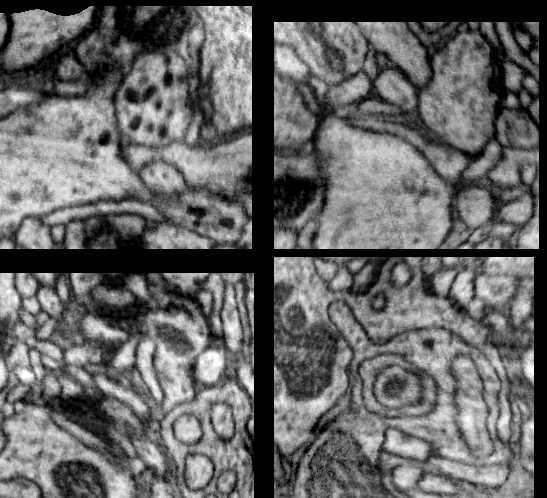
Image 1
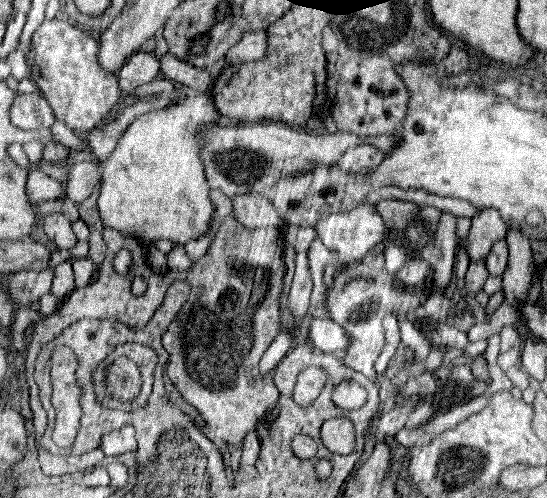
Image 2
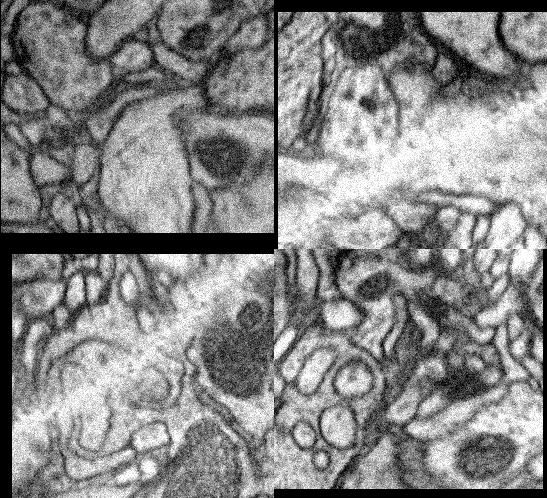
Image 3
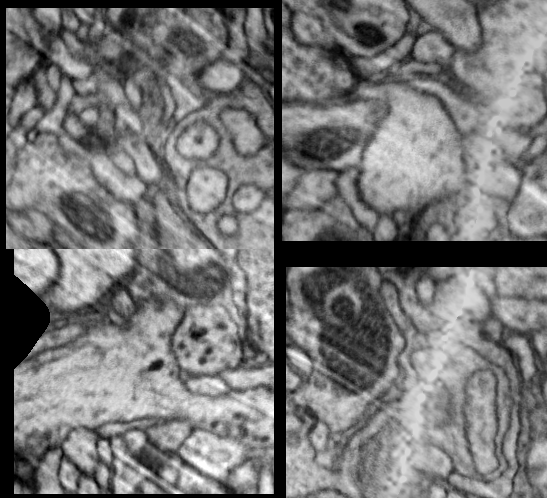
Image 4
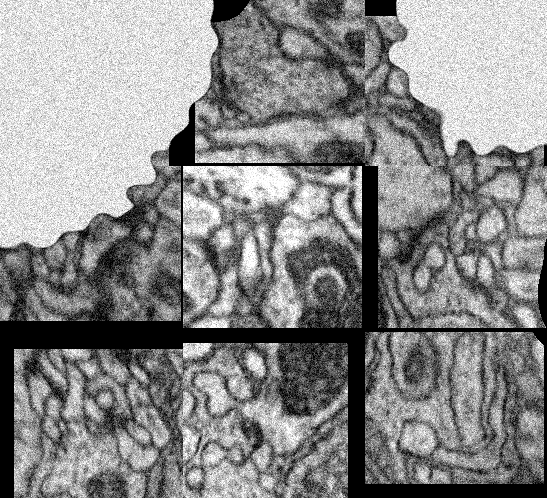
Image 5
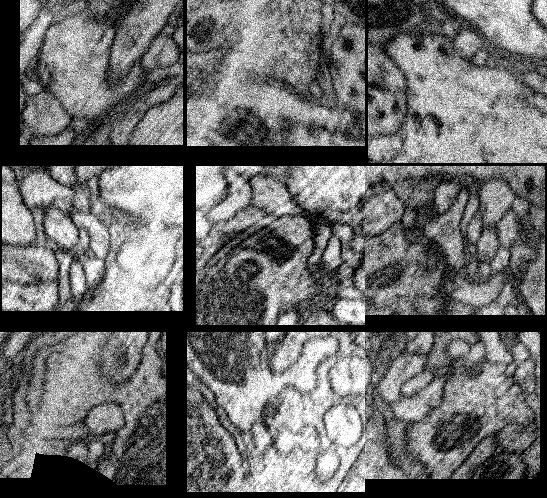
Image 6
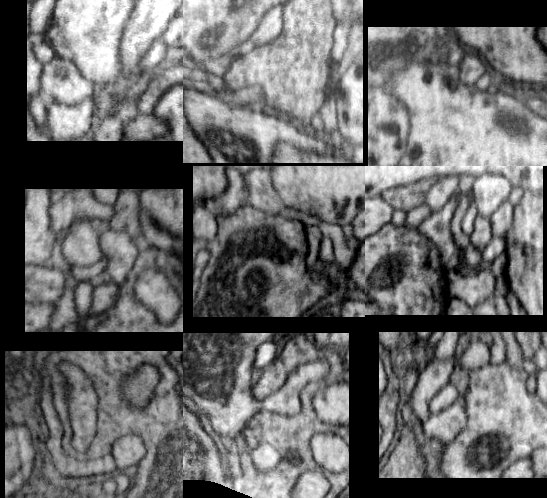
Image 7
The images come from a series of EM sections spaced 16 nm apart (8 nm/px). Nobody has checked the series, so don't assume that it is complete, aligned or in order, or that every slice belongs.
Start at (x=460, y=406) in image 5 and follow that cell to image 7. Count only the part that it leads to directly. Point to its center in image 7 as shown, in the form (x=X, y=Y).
(x=82, y=403)

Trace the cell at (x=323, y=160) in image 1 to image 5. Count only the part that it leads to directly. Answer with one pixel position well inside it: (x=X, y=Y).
(x=409, y=185)

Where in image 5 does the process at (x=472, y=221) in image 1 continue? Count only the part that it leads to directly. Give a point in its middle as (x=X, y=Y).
(x=461, y=169)

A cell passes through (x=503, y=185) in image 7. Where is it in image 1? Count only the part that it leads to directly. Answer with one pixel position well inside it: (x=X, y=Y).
(x=32, y=236)

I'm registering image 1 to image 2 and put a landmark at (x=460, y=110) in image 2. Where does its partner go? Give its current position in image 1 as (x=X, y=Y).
(x=63, y=118)

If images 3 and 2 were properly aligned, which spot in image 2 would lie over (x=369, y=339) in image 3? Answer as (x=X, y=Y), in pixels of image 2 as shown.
(x=361, y=361)

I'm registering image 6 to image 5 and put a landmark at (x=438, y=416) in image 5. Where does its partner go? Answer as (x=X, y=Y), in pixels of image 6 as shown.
(x=87, y=398)

